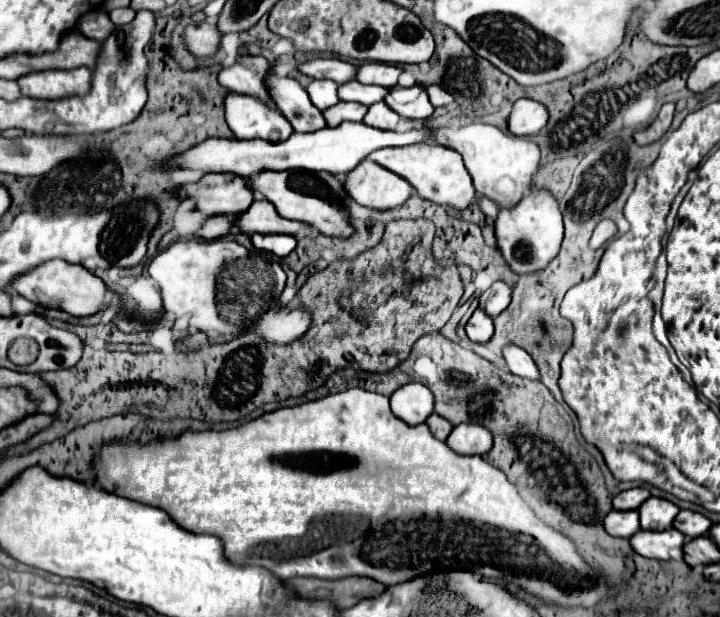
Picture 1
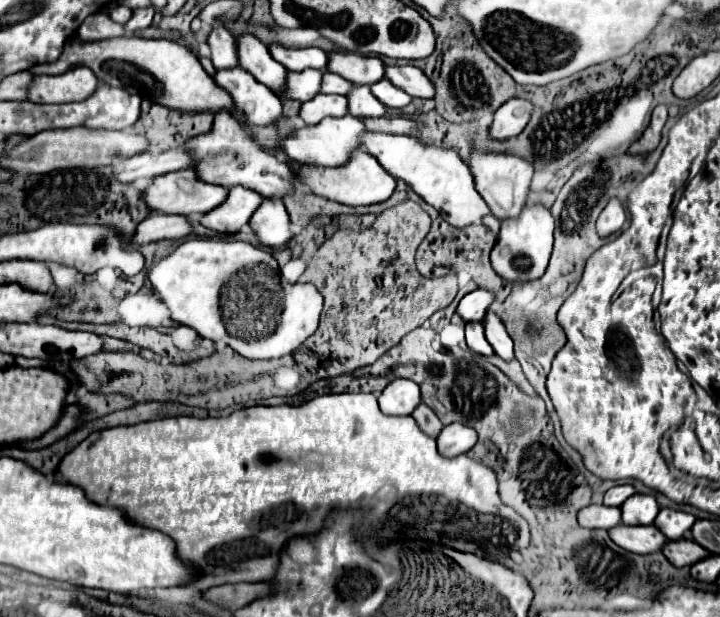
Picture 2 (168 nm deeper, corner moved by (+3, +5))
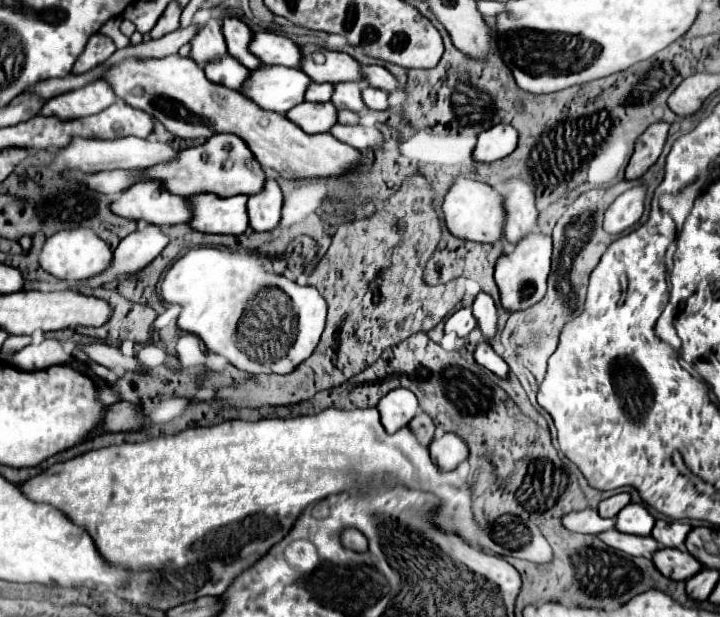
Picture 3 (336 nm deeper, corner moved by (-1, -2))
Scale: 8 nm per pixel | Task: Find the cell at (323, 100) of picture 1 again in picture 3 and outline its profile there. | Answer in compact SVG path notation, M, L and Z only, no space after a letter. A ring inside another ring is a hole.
M267 65L265 71L251 71L249 91L245 95L261 109L287 113L305 101L311 83L313 81L301 69Z

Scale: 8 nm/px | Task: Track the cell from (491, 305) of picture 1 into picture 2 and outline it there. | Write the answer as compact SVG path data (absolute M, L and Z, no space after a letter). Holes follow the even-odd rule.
M477 288L477 290L473 290L461 298L461 302L457 306L457 314L465 322L481 322L491 304L493 304L493 294Z

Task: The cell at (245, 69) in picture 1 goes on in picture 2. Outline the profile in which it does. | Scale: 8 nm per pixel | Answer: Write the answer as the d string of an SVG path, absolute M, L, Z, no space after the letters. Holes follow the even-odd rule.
M213 24L213 30L207 36L207 44L211 48L211 62L219 68L233 68L237 66L237 50L235 38L223 24Z

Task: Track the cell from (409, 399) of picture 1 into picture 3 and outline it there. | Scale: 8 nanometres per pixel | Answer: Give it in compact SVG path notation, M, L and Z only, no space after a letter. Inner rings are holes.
M393 389L389 391L377 405L381 413L381 423L389 433L405 427L419 411L417 397L409 389Z

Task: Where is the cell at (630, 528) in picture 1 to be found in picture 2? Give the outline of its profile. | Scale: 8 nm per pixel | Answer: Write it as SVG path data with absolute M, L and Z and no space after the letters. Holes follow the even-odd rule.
M587 506L583 512L577 516L579 524L583 528L613 528L621 522L621 510L619 508L609 508L609 506Z

